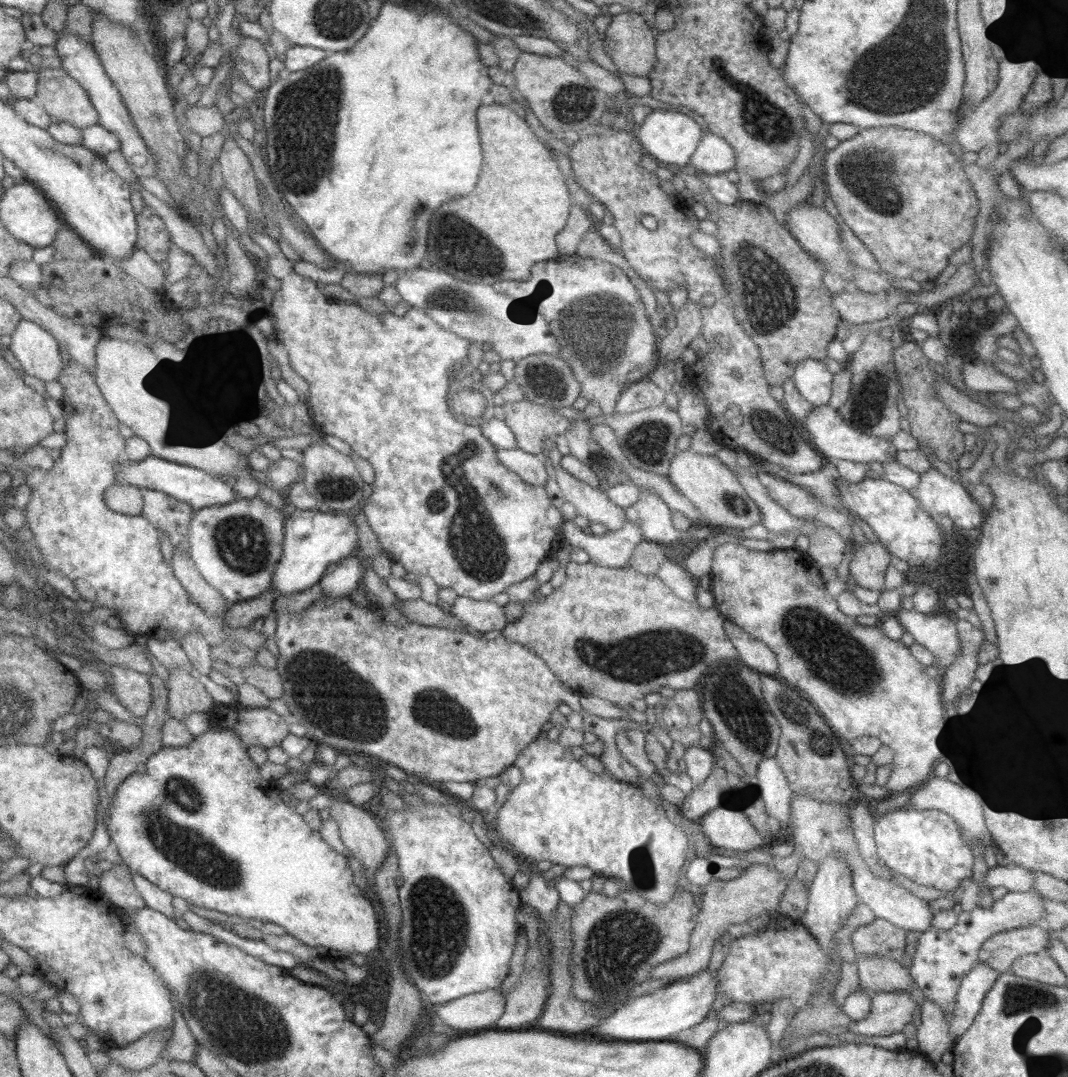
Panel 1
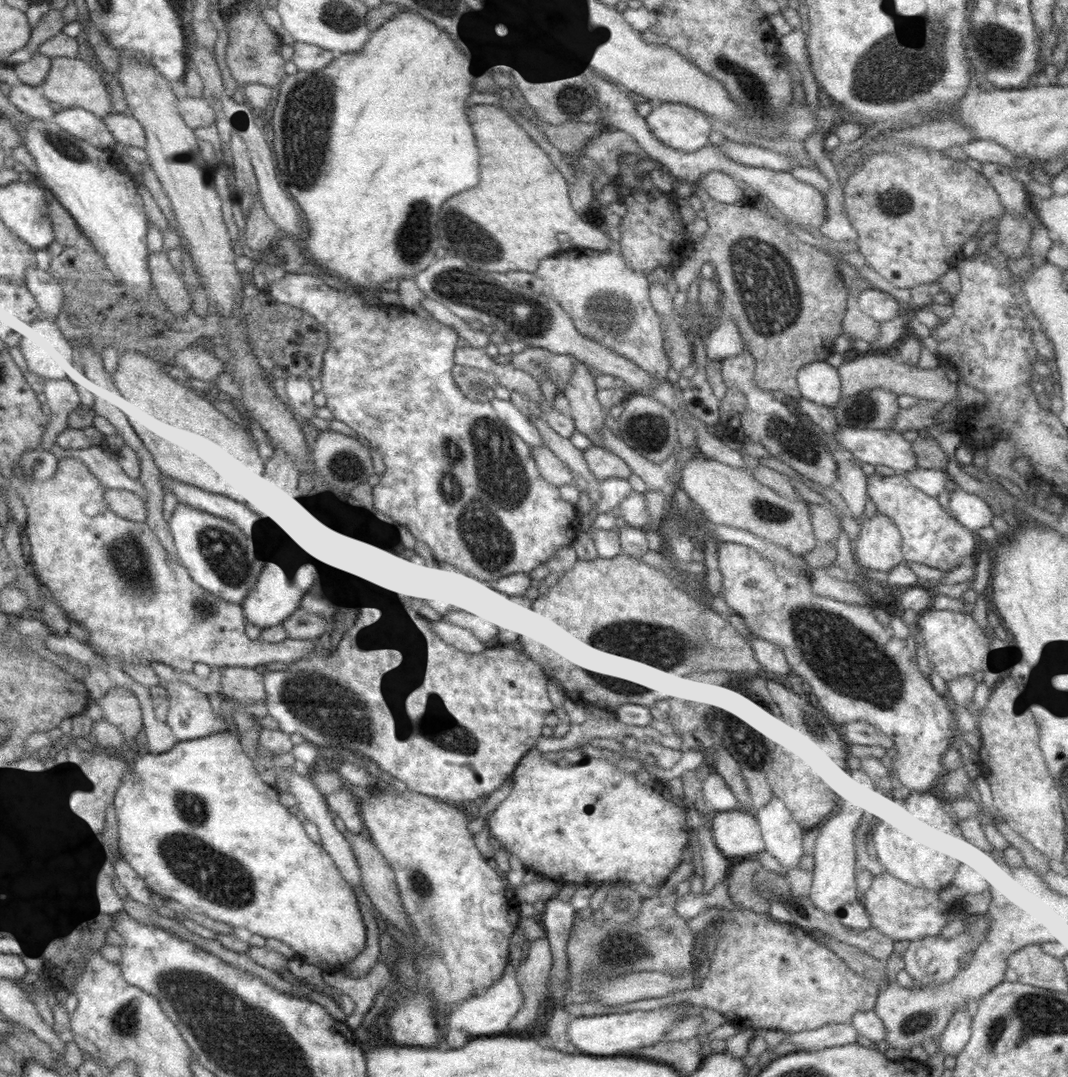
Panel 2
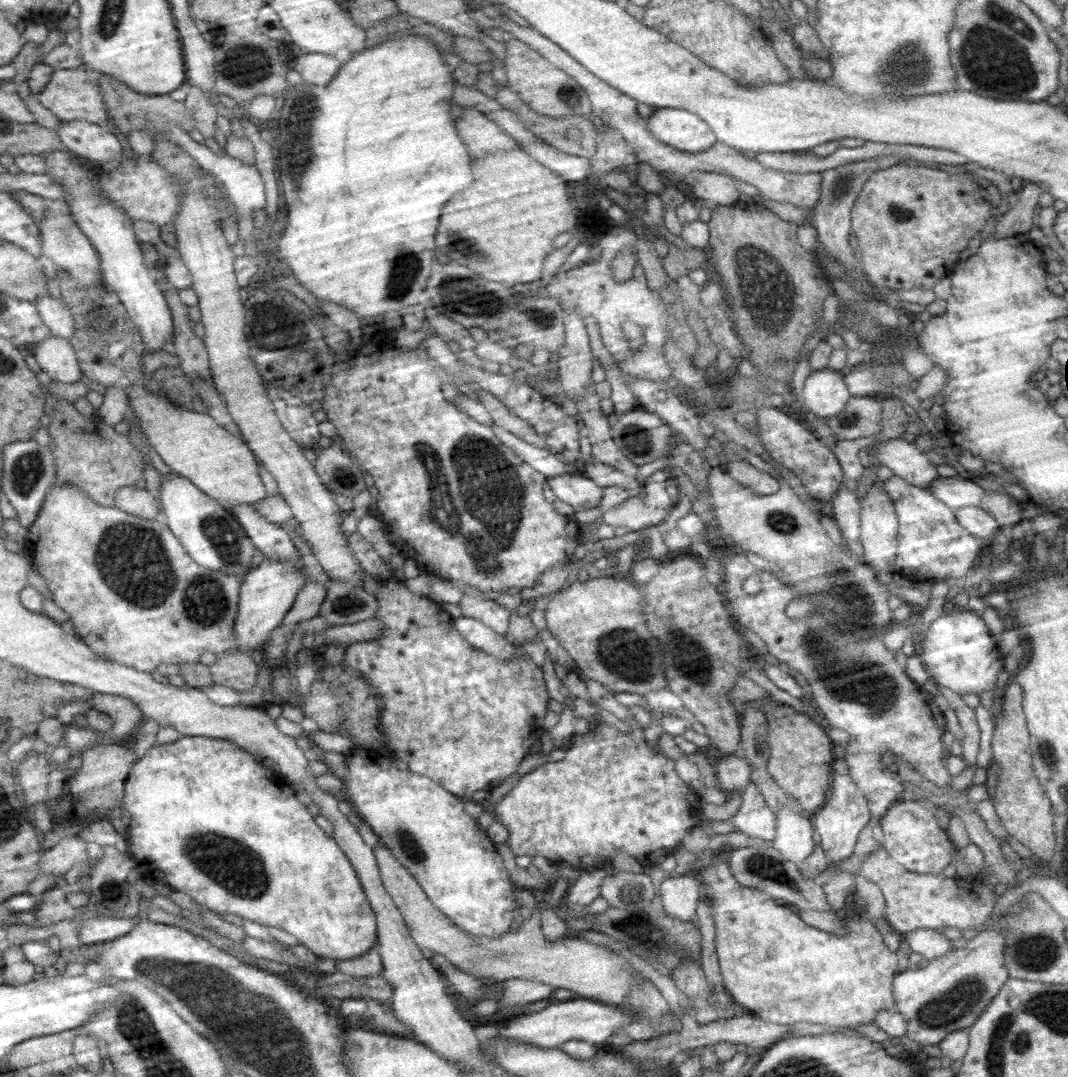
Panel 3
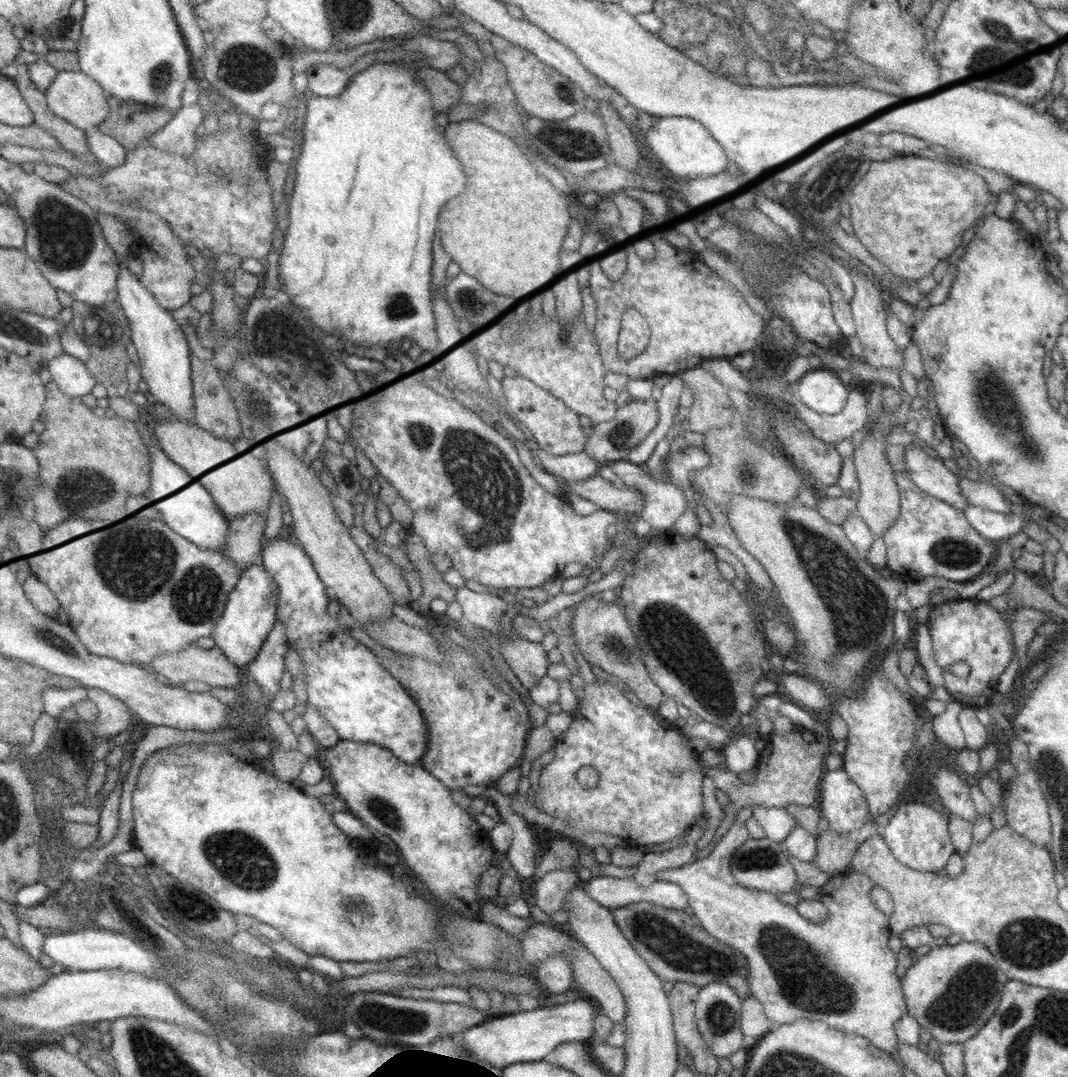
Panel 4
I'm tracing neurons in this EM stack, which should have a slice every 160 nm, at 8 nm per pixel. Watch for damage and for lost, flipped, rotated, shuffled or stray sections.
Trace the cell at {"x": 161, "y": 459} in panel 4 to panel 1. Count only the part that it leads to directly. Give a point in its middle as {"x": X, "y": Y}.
{"x": 236, "y": 546}

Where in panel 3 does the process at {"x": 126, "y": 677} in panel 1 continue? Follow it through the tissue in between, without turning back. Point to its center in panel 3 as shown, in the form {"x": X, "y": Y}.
{"x": 124, "y": 715}

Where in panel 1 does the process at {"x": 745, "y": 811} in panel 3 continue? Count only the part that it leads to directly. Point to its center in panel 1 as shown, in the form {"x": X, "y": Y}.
{"x": 725, "y": 828}

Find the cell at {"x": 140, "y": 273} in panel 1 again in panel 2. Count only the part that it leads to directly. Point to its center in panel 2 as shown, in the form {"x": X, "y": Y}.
{"x": 169, "y": 287}

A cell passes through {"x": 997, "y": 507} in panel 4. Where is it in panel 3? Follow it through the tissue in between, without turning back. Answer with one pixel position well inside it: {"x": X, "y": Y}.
{"x": 953, "y": 492}

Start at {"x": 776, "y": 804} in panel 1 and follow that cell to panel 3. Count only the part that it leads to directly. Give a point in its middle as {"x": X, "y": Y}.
{"x": 793, "y": 835}

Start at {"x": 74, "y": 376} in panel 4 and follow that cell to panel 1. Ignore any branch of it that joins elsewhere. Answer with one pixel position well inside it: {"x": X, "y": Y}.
{"x": 38, "y": 354}

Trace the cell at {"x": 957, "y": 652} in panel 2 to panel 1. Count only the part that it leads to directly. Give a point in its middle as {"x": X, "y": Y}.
{"x": 937, "y": 633}

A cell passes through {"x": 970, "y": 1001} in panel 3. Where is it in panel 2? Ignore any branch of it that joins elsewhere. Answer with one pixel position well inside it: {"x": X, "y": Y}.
{"x": 1017, "y": 918}

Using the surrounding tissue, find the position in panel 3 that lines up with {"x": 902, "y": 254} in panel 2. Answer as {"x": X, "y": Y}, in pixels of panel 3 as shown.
{"x": 899, "y": 259}

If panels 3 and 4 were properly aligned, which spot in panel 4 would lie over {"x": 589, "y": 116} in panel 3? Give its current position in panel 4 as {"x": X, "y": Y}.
{"x": 594, "y": 125}

